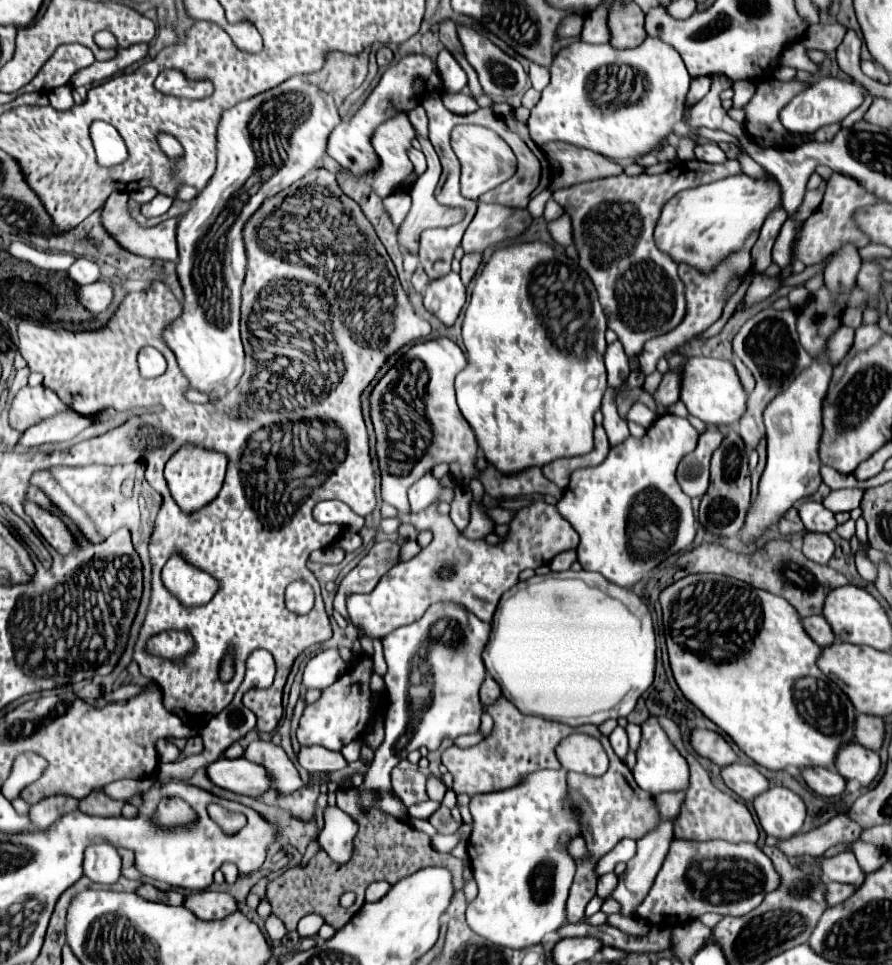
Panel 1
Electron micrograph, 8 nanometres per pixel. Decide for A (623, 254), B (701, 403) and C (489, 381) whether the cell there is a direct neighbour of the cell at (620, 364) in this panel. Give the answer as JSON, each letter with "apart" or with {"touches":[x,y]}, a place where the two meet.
{"A":{"touches":[624,350]},"B":"apart","C":{"touches":[604,366]}}

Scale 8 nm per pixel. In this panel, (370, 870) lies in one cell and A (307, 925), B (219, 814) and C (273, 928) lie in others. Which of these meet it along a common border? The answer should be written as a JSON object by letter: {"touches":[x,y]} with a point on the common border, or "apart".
{"A":{"touches":[310,914]},"B":"apart","C":{"touches":[280,920]}}

